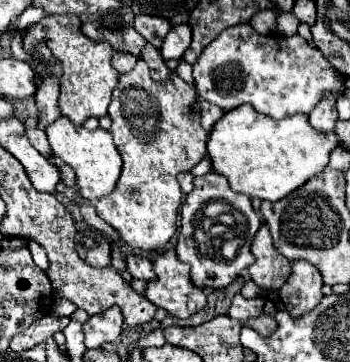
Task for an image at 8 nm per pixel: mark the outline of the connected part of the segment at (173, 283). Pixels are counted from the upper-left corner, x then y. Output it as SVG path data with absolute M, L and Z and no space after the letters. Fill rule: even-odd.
M174 249L164 251L152 259L156 279L146 285L144 297L156 307L168 311L178 319L188 319L206 305L202 289L194 289L188 277L188 265L176 259Z

